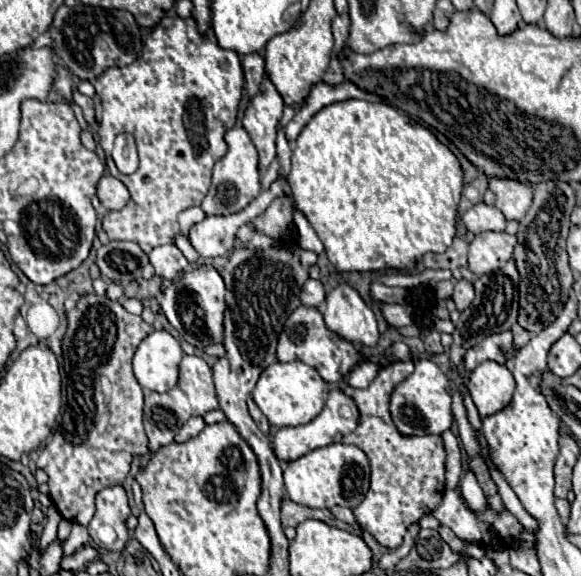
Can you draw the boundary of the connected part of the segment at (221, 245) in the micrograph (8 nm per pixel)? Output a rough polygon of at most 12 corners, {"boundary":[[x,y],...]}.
{"boundary":[[277,178],[245,210],[207,216],[189,230],[203,258],[233,250],[237,230],[287,194]]}

